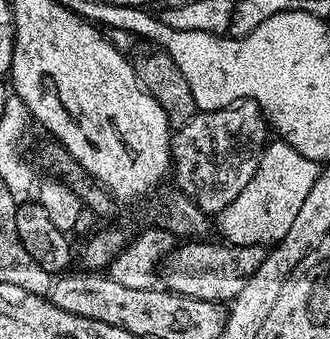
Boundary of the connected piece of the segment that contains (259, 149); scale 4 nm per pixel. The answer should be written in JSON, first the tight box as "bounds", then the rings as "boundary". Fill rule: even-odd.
{"bounds":[172,101,270,216],"boundary":[[[243,101],[241,106],[220,108],[218,111],[197,111],[189,123],[179,125],[172,135],[172,178],[176,180],[177,189],[192,198],[199,208],[209,216],[219,215],[238,194],[249,185],[257,173],[260,159],[268,144],[270,126],[267,117],[255,104],[255,101]]]}

